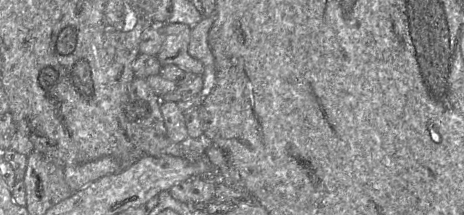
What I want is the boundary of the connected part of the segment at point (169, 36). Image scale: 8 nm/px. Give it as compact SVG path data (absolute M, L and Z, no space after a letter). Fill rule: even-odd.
M184 23L158 24L164 34L161 50L156 55L162 66L176 65L181 69L203 76L203 64L188 52L192 28Z

